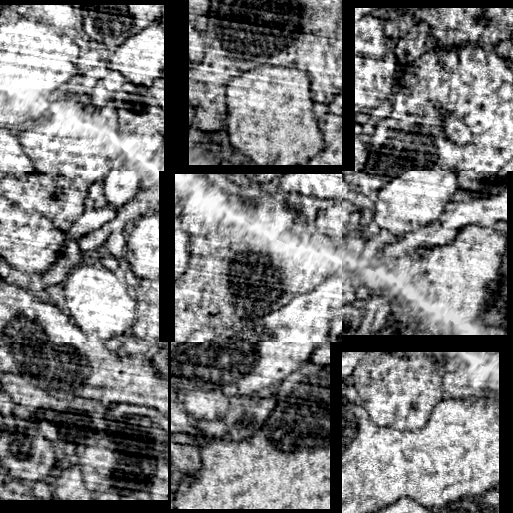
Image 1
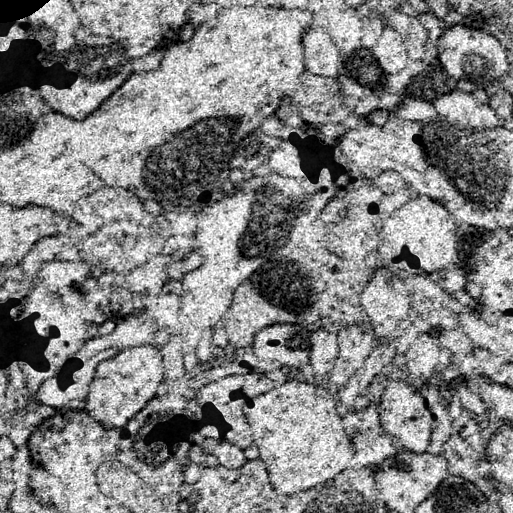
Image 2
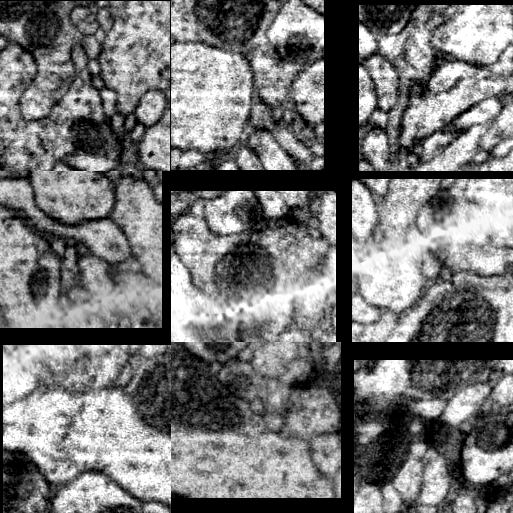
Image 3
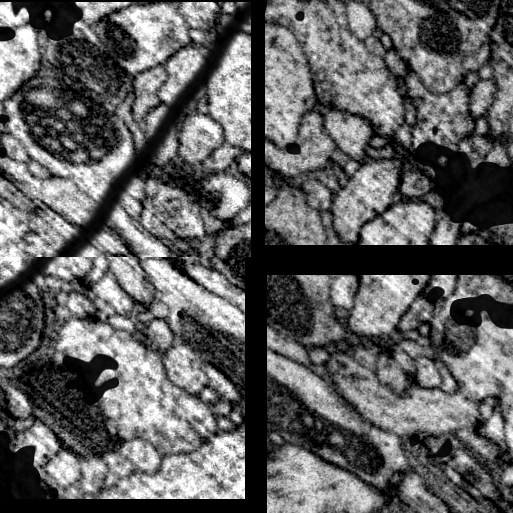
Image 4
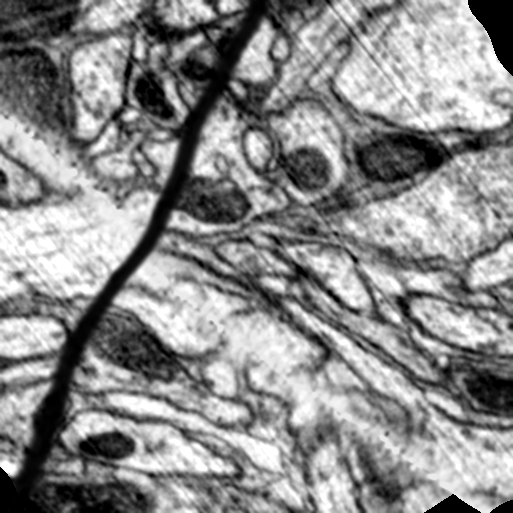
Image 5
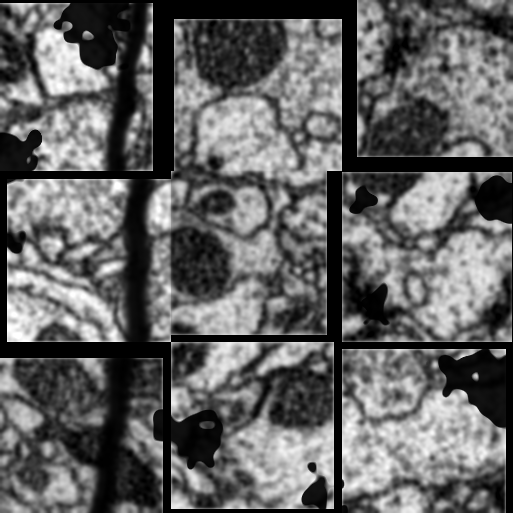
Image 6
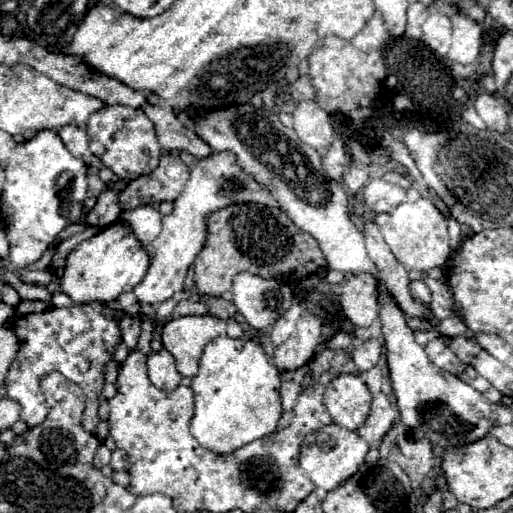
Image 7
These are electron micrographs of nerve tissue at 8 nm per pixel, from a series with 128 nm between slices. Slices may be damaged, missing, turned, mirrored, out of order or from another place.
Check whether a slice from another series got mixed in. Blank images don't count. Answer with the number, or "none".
5

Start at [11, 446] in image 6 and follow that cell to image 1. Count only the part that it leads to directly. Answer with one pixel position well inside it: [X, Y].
[3, 405]

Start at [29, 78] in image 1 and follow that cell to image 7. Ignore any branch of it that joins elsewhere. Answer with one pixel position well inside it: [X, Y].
[480, 474]

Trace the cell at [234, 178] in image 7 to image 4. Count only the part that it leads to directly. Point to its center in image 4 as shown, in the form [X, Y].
[370, 193]

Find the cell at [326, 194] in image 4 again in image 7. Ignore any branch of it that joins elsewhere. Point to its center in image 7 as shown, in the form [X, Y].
[223, 308]

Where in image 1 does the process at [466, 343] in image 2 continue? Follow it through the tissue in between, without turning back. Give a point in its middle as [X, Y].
[95, 199]

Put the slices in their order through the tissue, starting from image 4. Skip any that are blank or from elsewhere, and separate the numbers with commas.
4, 7, 3, 2, 1, 6

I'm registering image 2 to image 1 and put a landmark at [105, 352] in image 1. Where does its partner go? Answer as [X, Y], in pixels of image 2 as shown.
[409, 170]

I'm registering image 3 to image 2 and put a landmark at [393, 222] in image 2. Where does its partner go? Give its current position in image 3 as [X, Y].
[365, 296]

